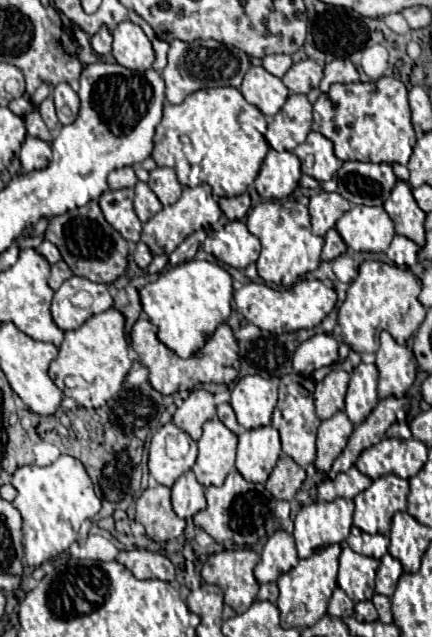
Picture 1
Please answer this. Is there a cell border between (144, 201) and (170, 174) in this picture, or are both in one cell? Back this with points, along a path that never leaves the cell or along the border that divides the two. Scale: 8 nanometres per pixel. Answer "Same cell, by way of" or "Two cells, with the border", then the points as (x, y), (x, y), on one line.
Two cells, with the border (147, 182), (148, 187), (150, 187), (150, 189), (152, 189), (152, 191), (156, 194), (156, 197), (158, 197), (160, 203), (162, 203), (163, 206)

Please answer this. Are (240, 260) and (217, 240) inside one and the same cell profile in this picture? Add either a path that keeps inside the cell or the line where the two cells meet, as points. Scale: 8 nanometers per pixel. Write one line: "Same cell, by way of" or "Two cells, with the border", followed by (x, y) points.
Same cell, by way of (233, 257)

